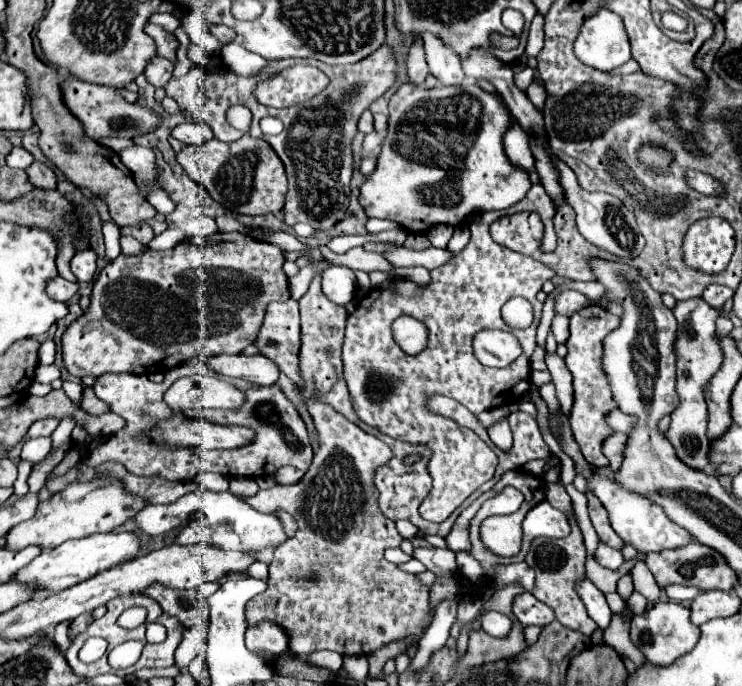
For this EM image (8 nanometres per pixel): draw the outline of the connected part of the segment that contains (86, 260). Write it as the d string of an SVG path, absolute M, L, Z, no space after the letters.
M88 249L78 251L70 261L70 269L78 281L92 281L96 273L96 253Z

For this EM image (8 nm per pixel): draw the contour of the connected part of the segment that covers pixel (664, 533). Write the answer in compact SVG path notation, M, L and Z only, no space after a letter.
M594 473L594 477L590 481L586 481L584 477L576 475L574 479L574 487L578 491L586 491L586 489L592 489L594 495L602 501L602 505L606 507L608 515L610 515L610 523L614 527L614 531L630 545L634 545L634 549L638 553L652 553L652 551L664 551L664 549L680 549L680 547L686 547L688 543L694 543L696 537L686 531L684 527L672 523L664 511L660 511L660 507L656 507L656 503L644 499L642 495L636 495L636 493L628 493L624 491L620 485L614 483L614 479L608 479L604 475L598 475Z

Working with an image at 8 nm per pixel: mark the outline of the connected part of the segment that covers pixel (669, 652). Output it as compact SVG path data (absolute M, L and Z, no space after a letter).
M664 601L664 603L652 605L642 615L636 615L630 623L630 639L644 653L646 661L658 663L658 665L674 663L678 657L692 651L698 637L700 637L700 631L690 621L690 609L680 603L674 603L674 601Z

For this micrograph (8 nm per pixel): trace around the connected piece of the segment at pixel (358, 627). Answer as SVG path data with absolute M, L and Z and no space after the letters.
M308 399L308 411L320 433L320 449L304 477L294 485L276 485L246 499L262 513L276 513L280 509L290 513L298 523L296 535L274 551L266 591L246 603L246 621L250 627L260 621L280 623L288 635L288 649L298 657L308 657L318 649L332 649L342 655L370 655L382 645L408 635L418 635L430 625L430 587L422 585L412 573L400 571L384 557L384 549L402 543L396 523L386 519L378 509L378 495L372 481L374 469L392 457L388 445L318 399Z

